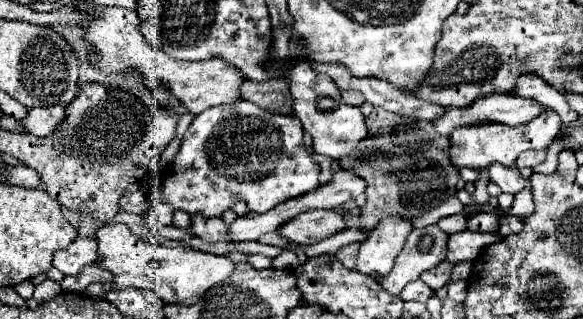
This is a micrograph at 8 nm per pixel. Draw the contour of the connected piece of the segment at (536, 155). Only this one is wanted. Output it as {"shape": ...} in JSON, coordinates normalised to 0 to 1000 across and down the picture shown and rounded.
{"shape":[[[914,470],[914,476],[897,476],[897,489],[887,495],[887,520],[897,527],[897,520],[921,520],[935,502],[935,483],[938,470]]]}

